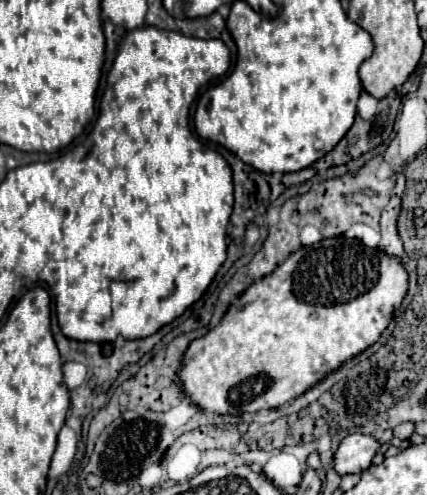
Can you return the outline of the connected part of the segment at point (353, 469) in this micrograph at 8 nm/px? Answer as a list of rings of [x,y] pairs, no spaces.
[[[365,433],[347,435],[335,453],[335,471],[339,475],[349,475],[369,469],[379,447],[381,443],[373,435]]]

